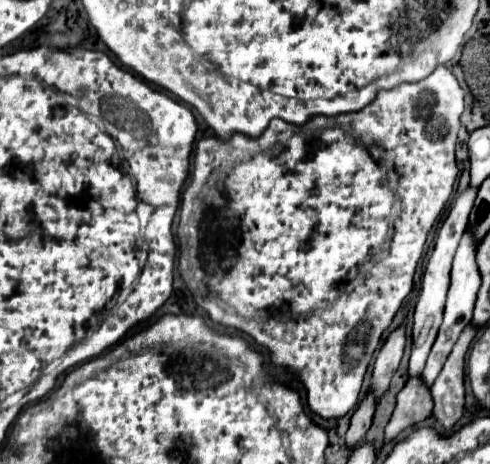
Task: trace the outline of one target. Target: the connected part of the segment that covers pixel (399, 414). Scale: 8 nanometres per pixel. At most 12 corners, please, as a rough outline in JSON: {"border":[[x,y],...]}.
{"border":[[412,377],[398,393],[398,405],[384,439],[432,413],[432,391]]}

